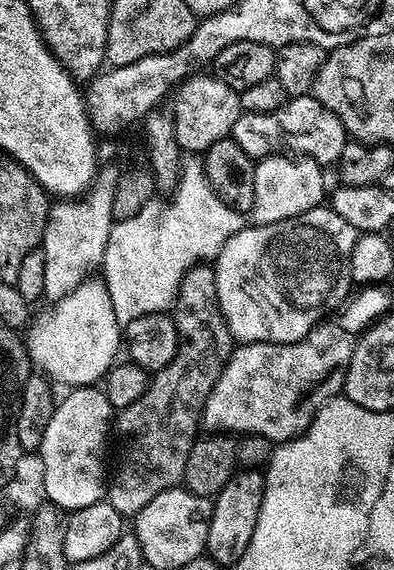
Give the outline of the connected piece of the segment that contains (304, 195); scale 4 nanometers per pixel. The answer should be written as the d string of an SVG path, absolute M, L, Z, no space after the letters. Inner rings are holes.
M286 153L270 155L267 159L257 160L254 164L256 173L256 201L252 212L253 222L275 223L300 213L308 213L313 207L323 206L328 195L326 179L322 176L323 164L305 157L291 157Z

